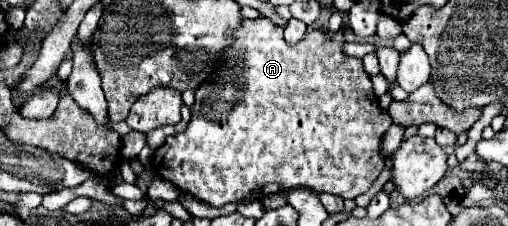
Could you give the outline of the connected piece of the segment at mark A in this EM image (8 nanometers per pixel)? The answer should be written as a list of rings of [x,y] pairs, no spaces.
[[[258,17],[258,19],[242,19],[242,27],[238,27],[238,31],[234,31],[234,35],[228,33],[226,41],[230,41],[230,45],[224,51],[220,51],[218,69],[194,93],[192,119],[190,119],[188,127],[182,133],[166,137],[166,143],[154,151],[154,163],[152,165],[154,165],[156,173],[162,179],[174,183],[180,191],[190,193],[190,195],[198,197],[200,201],[206,201],[208,205],[214,205],[214,207],[222,207],[226,203],[236,203],[236,201],[246,199],[246,197],[262,201],[266,195],[280,193],[280,191],[286,191],[286,189],[298,187],[298,185],[308,185],[316,191],[340,195],[342,199],[354,199],[356,195],[366,193],[372,187],[372,183],[378,179],[380,171],[384,169],[386,157],[382,155],[382,137],[388,131],[388,127],[392,125],[392,119],[378,105],[378,97],[372,91],[372,81],[370,81],[370,75],[364,71],[362,59],[348,57],[344,53],[346,41],[344,41],[342,33],[334,33],[332,37],[328,37],[328,31],[312,29],[310,33],[306,33],[306,37],[302,41],[290,45],[284,41],[282,27],[278,27],[276,23],[272,23],[266,17]]]

